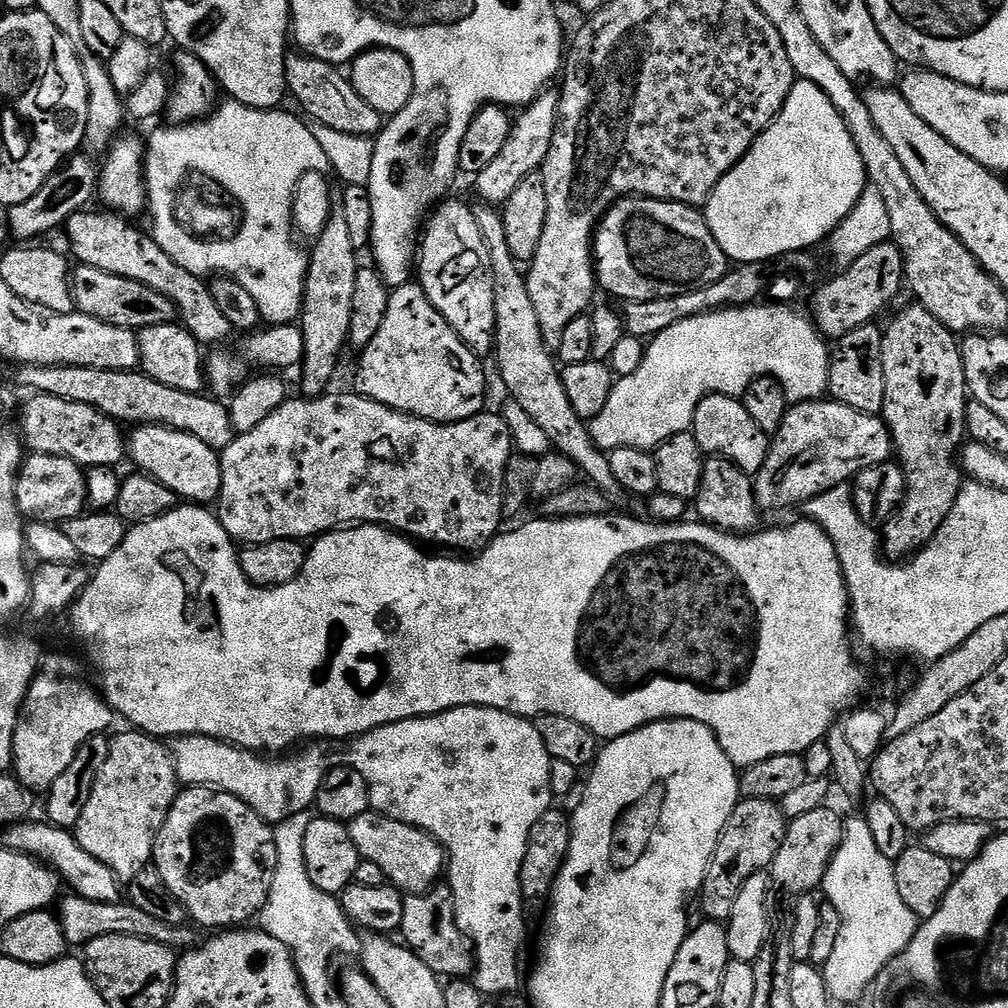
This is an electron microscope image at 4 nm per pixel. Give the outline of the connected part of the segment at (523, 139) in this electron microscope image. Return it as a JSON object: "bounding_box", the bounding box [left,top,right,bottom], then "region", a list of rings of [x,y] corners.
{"bounding_box":[475,90,560,206],"region":[[[545,90],[523,109],[524,112],[519,117],[515,117],[510,139],[506,146],[502,146],[502,154],[486,166],[486,170],[475,173],[476,188],[480,191],[479,199],[485,204],[493,206],[503,206],[518,190],[518,185],[522,183],[522,178],[530,174],[541,171],[544,167],[546,154],[550,154],[552,149],[552,139],[556,129],[556,119],[560,117],[560,93],[556,90]]]}

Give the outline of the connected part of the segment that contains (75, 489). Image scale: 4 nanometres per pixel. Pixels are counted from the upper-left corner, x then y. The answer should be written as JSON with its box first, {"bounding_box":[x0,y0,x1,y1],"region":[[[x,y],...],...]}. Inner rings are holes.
{"bounding_box":[16,452,89,526],"region":[[[32,452],[21,463],[16,473],[16,505],[25,521],[60,526],[70,518],[85,515],[89,504],[85,469],[70,458]]]}

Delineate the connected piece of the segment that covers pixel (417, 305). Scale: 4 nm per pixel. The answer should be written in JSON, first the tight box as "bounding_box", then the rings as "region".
{"bounding_box":[355,282,488,424],"region":[[[409,282],[401,286],[401,288],[391,289],[392,297],[390,298],[390,306],[386,306],[386,319],[382,322],[382,326],[378,330],[378,334],[374,334],[374,338],[359,353],[360,365],[356,368],[356,388],[355,391],[361,396],[365,396],[368,400],[378,402],[382,406],[392,408],[396,412],[404,412],[408,416],[416,416],[420,420],[433,420],[436,424],[453,424],[459,420],[465,420],[471,416],[477,416],[478,413],[485,411],[484,395],[488,392],[488,380],[484,377],[484,368],[481,357],[475,352],[468,349],[464,339],[457,334],[446,322],[446,318],[442,318],[442,314],[428,301],[428,296],[419,283]]]}

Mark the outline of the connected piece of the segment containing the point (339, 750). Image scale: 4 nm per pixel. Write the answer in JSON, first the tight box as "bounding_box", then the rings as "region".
{"bounding_box":[170,704,554,998],"region":[[[471,704],[461,708],[451,708],[433,716],[419,716],[413,720],[387,724],[381,728],[370,730],[361,736],[353,736],[351,740],[308,742],[299,749],[301,752],[297,756],[280,754],[273,758],[268,754],[252,752],[249,748],[237,748],[234,744],[227,744],[224,740],[215,740],[209,736],[181,736],[171,741],[170,747],[181,785],[215,788],[217,792],[229,792],[234,798],[246,802],[246,806],[250,806],[250,810],[254,810],[254,814],[258,814],[265,822],[273,826],[280,824],[294,814],[309,811],[315,805],[318,790],[322,786],[326,774],[330,774],[330,770],[335,768],[353,768],[358,770],[358,774],[362,774],[362,778],[366,778],[368,789],[370,790],[370,805],[375,811],[381,812],[383,816],[394,818],[403,824],[421,828],[423,832],[431,834],[444,847],[446,853],[446,884],[447,887],[452,889],[451,902],[456,911],[456,921],[474,949],[474,983],[478,990],[485,998],[491,998],[491,996],[504,998],[509,994],[519,993],[516,992],[519,988],[521,991],[520,951],[523,950],[524,939],[528,936],[528,924],[524,921],[526,901],[524,895],[520,892],[522,858],[526,858],[526,842],[530,842],[530,830],[534,830],[534,822],[538,822],[538,818],[542,818],[542,814],[546,814],[546,810],[553,807],[554,804],[552,787],[550,786],[550,766],[553,758],[546,750],[535,723],[531,719],[516,716],[512,712],[503,712],[497,708],[483,708],[482,706]]]}

